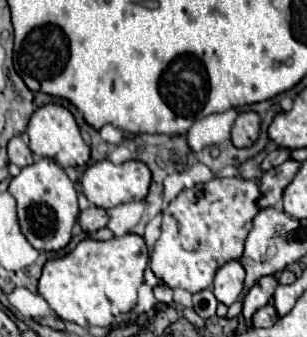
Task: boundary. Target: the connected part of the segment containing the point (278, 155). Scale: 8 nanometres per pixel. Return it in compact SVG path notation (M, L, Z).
M276 148L276 150L272 150L272 152L268 152L265 159L260 164L260 168L263 172L270 170L270 168L275 168L276 166L280 166L284 160L288 160L290 158L290 150L286 150L286 148Z

